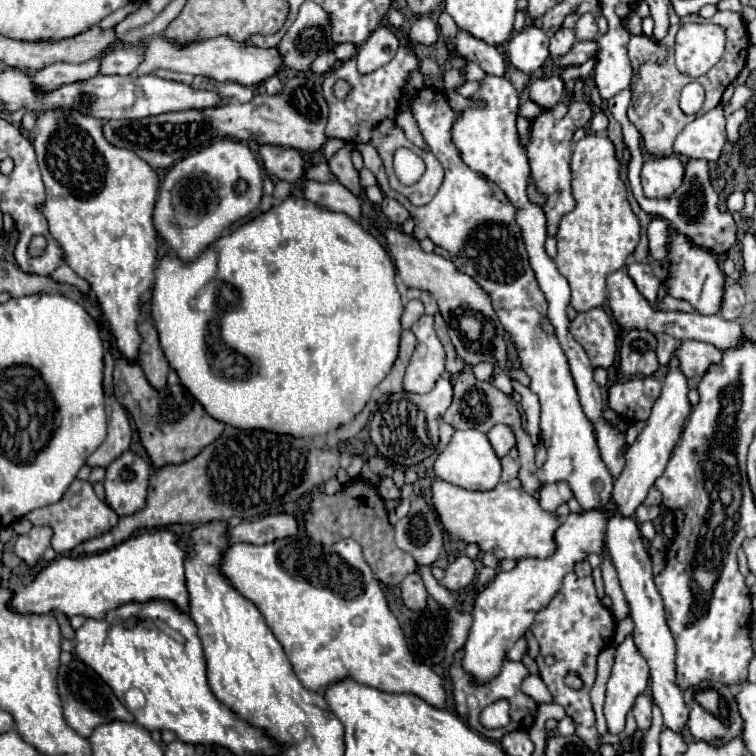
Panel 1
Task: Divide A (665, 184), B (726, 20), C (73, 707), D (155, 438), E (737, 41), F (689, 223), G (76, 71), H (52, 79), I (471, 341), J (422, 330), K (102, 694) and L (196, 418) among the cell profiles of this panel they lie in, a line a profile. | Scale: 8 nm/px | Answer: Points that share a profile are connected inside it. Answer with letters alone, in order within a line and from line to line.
A
B E
C K
D L
F
G H
I
J

